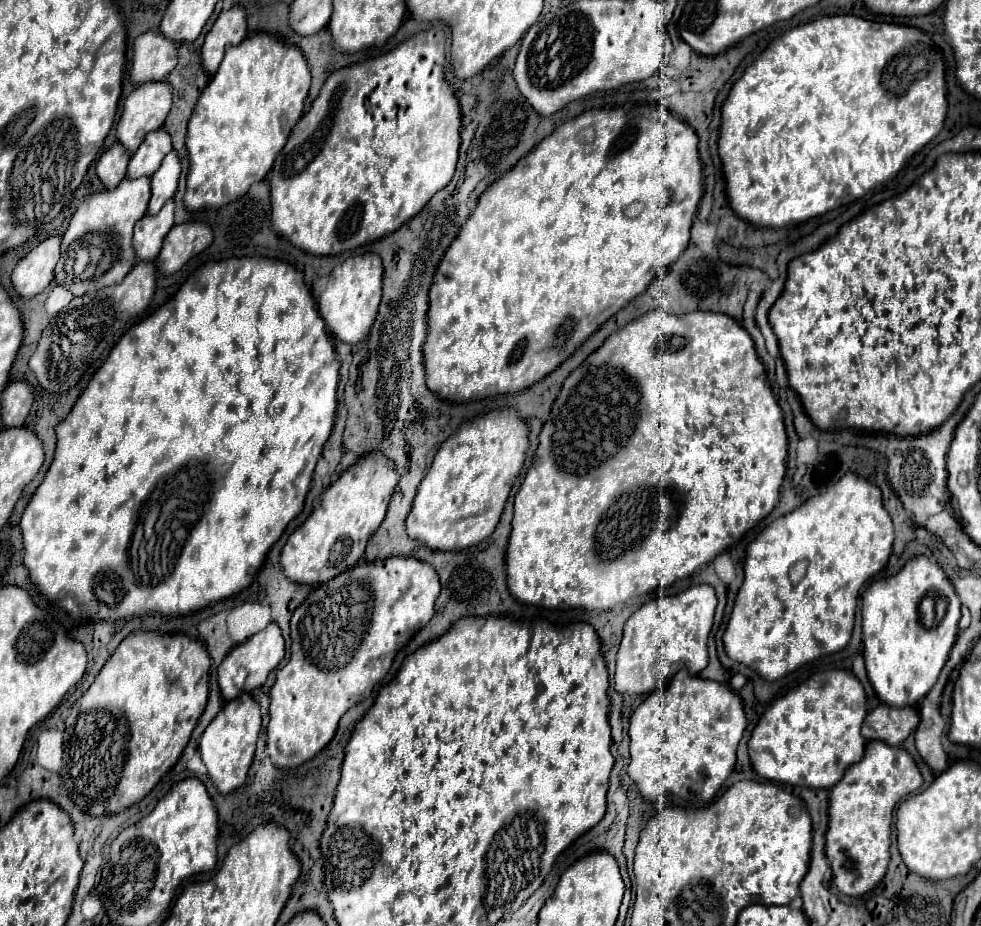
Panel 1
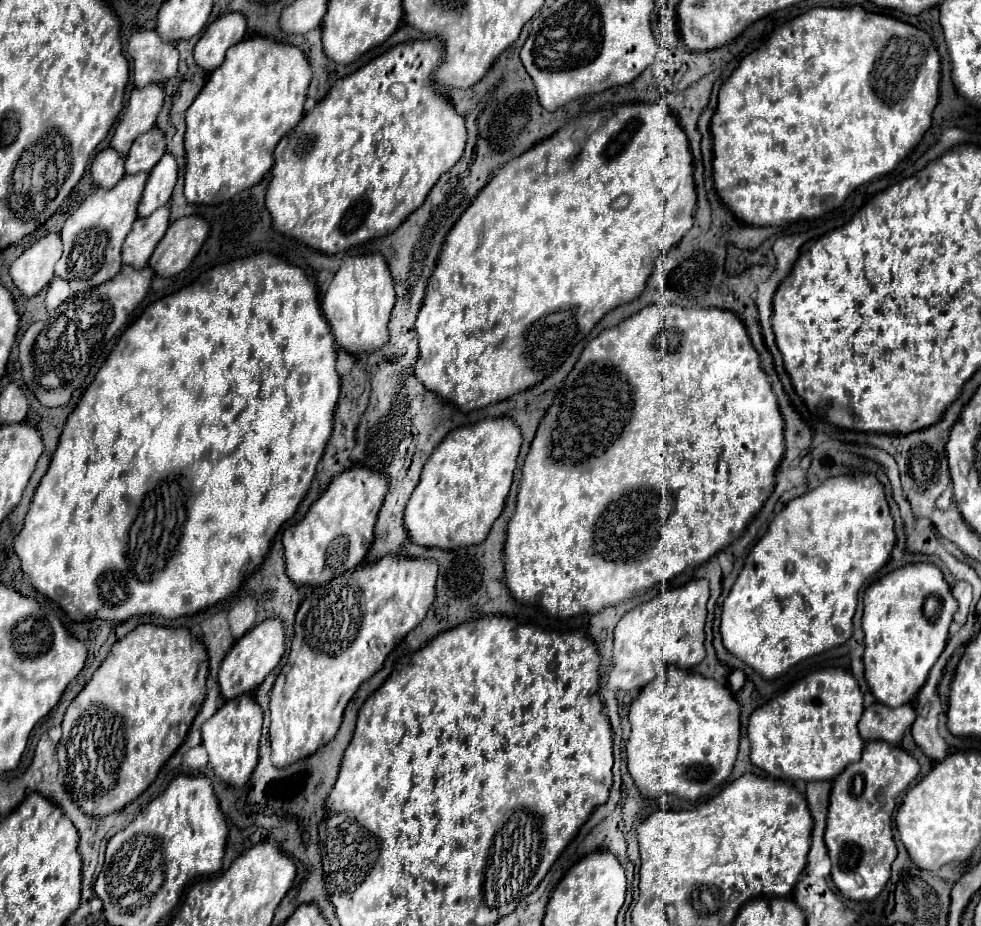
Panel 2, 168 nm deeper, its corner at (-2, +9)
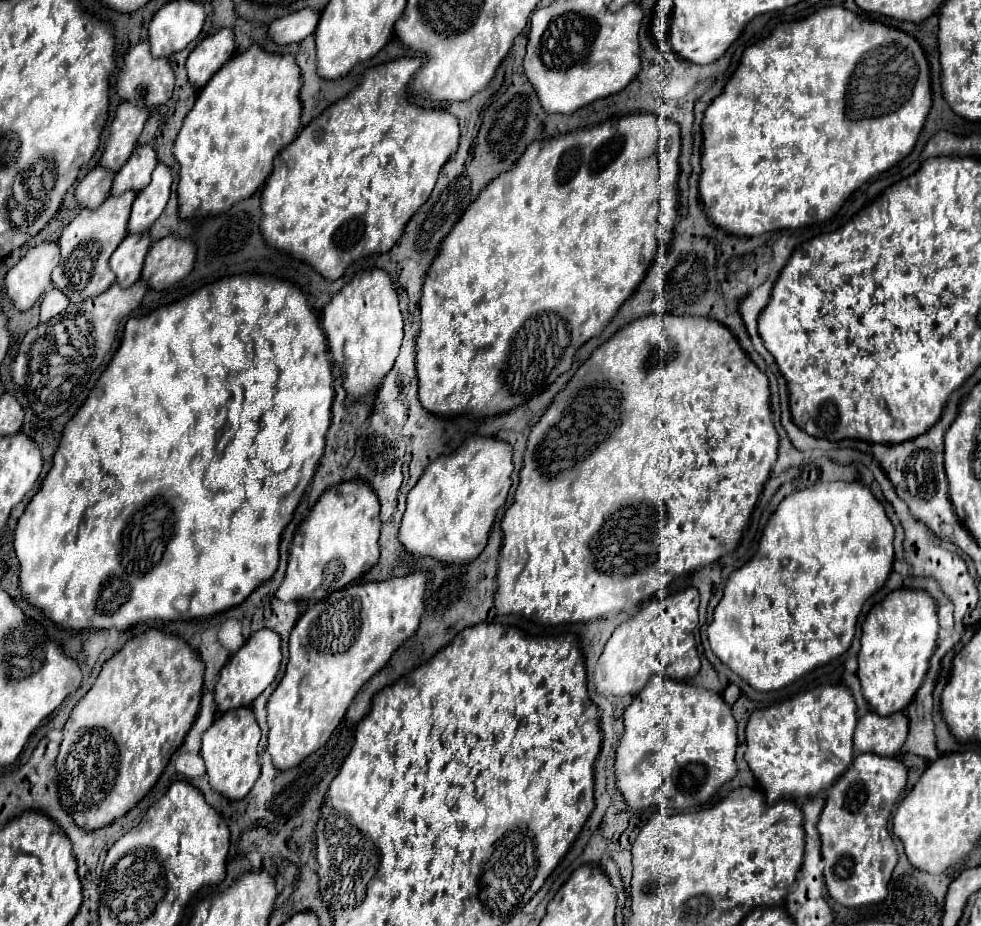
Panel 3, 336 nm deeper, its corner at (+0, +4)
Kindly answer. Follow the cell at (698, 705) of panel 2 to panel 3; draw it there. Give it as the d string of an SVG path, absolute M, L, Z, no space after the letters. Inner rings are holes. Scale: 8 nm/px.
M654 675L648 685L634 697L632 705L624 711L624 735L620 739L618 751L616 751L616 787L622 791L626 803L630 809L646 809L646 807L654 807L654 805L662 805L662 807L670 807L670 809L690 809L690 807L700 807L704 805L720 785L724 785L726 781L730 781L736 775L736 721L732 717L730 705L724 703L722 695L708 691L704 687L696 687L696 685L688 685L682 681L674 681L662 675Z

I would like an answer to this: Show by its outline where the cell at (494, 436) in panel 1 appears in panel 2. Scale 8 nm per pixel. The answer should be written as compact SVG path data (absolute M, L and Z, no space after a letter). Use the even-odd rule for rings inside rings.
M488 418L472 428L462 426L456 432L448 434L434 448L432 456L424 464L420 482L406 504L404 528L410 540L418 546L442 548L442 550L456 550L456 548L480 544L488 536L494 520L504 510L504 500L512 484L512 472L516 468L520 444L522 444L522 436L518 432L518 426L510 418L496 418L496 420Z

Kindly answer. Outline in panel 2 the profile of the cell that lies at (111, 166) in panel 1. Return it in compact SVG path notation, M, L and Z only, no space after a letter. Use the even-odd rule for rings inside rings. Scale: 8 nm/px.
M106 148L94 158L90 172L96 186L114 188L118 180L124 176L124 156L120 156L112 148Z

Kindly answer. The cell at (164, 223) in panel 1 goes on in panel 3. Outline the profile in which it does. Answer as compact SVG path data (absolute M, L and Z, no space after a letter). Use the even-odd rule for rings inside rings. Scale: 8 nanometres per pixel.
M136 233L128 235L126 241L118 247L118 253L110 257L110 267L116 273L116 281L122 287L130 287L140 279L144 257L152 245L152 239L148 233Z

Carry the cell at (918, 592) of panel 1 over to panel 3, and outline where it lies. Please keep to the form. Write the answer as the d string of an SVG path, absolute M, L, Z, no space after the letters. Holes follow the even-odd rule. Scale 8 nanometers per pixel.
M894 589L876 603L862 623L858 677L872 711L890 715L904 711L922 685L938 639L938 605L924 589Z

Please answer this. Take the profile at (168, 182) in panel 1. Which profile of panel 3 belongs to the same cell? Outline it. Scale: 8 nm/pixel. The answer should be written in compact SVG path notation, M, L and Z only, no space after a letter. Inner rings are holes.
M158 163L152 173L150 185L142 189L134 199L130 225L128 225L130 233L140 233L150 229L150 225L160 217L160 213L168 203L170 187L172 187L170 167L164 163Z

